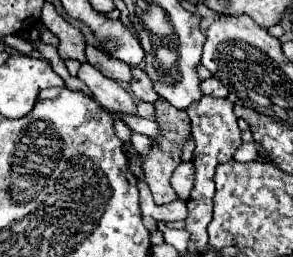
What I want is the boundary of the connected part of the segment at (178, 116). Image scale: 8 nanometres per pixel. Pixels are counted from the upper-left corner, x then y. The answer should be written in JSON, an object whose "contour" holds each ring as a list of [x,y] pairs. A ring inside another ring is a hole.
{"contour":[[[158,98],[158,102],[154,104],[156,110],[156,124],[160,128],[160,136],[154,140],[152,148],[148,154],[142,154],[142,170],[146,176],[146,182],[154,194],[154,202],[156,204],[168,204],[172,200],[176,200],[176,192],[170,186],[170,176],[174,172],[174,168],[182,162],[180,160],[180,152],[182,152],[182,144],[186,134],[190,134],[190,122],[188,122],[188,114],[182,110],[176,110],[174,106],[170,106],[168,102],[164,102],[162,98]]]}

